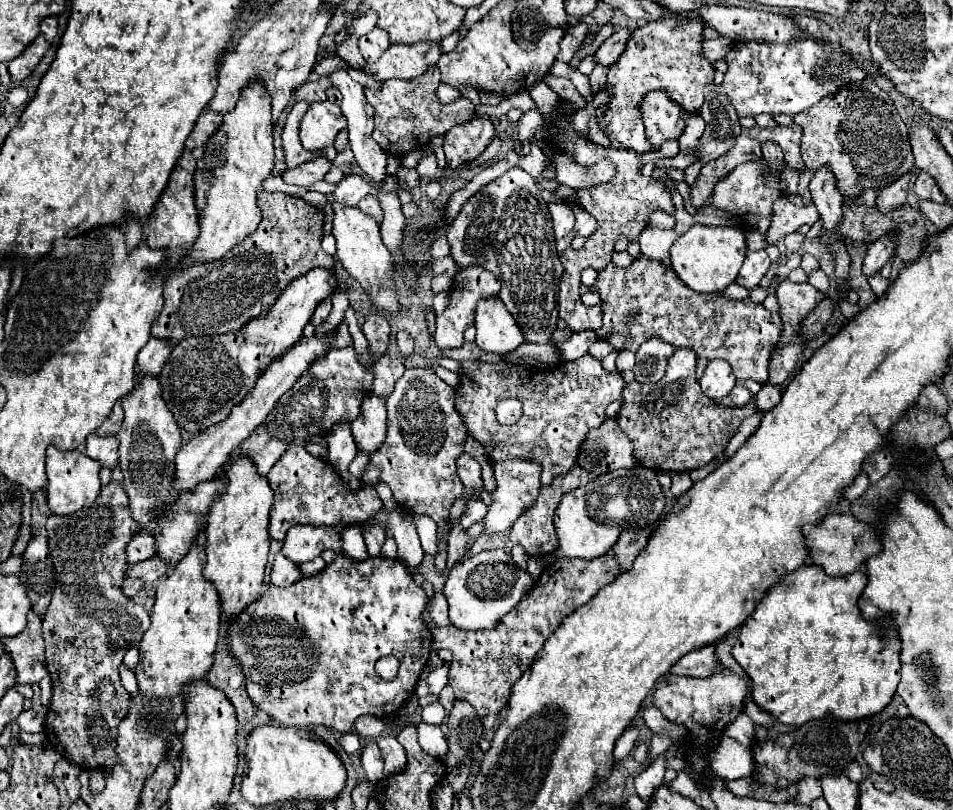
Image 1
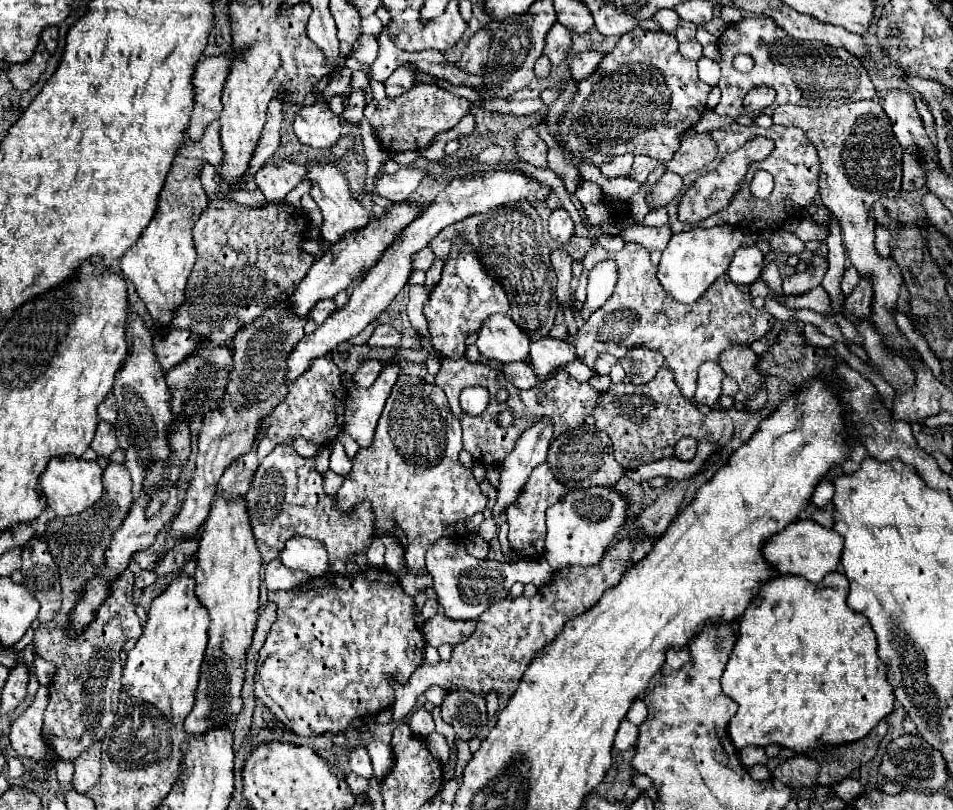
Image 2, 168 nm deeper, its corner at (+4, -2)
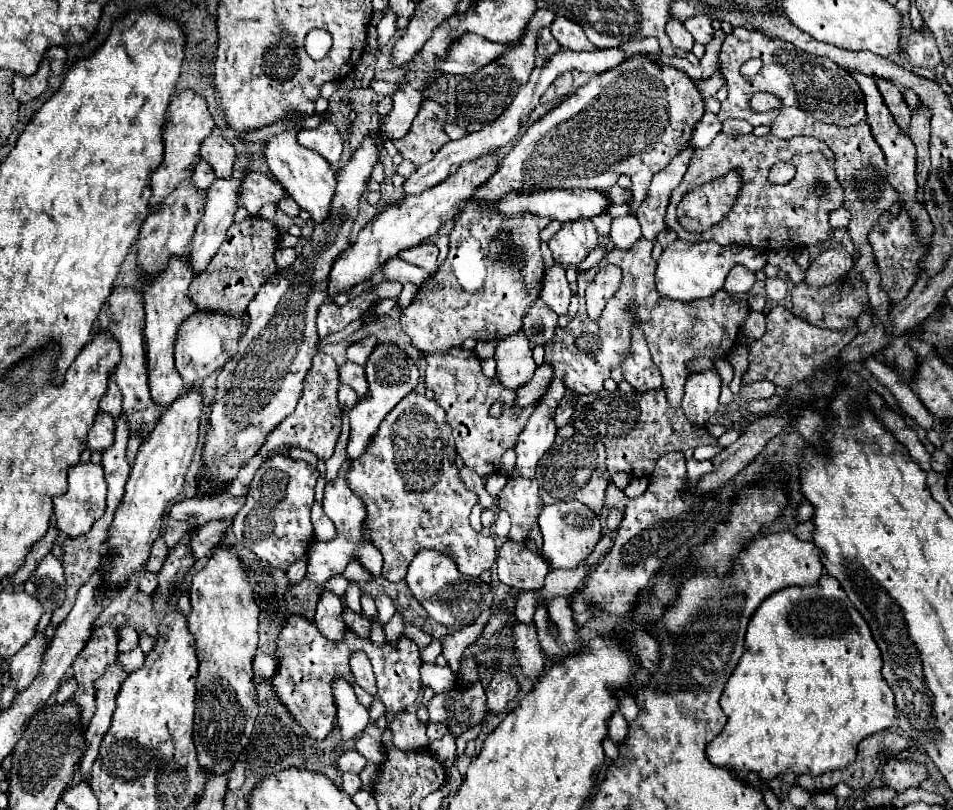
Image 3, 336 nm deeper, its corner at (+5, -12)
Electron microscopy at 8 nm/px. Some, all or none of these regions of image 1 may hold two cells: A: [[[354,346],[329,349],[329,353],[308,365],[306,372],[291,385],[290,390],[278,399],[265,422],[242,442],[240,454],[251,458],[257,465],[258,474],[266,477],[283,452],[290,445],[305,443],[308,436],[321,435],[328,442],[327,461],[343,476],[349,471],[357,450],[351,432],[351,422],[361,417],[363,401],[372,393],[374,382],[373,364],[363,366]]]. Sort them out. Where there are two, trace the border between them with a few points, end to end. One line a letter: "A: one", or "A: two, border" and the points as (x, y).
A: two, border (349, 423), (337, 421), (329, 429), (326, 436)

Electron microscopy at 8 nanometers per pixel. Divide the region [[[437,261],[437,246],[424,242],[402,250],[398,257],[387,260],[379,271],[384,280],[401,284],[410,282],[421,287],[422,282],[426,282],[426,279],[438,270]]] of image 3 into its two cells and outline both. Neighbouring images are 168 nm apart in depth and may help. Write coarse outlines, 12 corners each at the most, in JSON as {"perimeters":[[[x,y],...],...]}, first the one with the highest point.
{"perimeters":[[[424,242],[402,250],[398,258],[436,273],[438,249]],[[398,257],[379,271],[384,280],[419,287],[430,277],[426,270]]]}

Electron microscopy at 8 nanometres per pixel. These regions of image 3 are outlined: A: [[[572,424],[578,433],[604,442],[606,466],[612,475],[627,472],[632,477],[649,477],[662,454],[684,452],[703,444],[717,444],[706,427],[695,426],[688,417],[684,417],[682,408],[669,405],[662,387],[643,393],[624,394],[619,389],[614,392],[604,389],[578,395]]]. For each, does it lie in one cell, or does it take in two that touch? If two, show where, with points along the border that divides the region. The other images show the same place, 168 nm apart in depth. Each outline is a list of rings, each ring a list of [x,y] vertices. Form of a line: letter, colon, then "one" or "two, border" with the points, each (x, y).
A: one

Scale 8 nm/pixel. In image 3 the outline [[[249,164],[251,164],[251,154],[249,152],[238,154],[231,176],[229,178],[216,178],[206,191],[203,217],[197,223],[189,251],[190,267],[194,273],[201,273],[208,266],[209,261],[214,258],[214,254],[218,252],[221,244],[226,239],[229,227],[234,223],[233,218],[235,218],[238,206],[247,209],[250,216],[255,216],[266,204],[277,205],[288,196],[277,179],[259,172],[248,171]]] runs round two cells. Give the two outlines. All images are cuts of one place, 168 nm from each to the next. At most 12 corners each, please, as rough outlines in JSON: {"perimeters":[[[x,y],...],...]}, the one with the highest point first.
{"perimeters":[[[251,154],[206,191],[189,251],[201,273],[234,223]],[[248,171],[238,206],[255,216],[287,196],[277,179]]]}

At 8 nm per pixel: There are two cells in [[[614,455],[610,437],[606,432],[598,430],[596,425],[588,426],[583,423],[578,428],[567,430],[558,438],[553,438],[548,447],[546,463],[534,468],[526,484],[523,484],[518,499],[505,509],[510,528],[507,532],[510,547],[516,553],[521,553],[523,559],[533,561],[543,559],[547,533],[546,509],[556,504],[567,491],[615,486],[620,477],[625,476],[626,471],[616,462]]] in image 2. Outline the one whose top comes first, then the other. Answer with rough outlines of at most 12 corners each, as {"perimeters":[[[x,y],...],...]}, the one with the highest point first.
{"perimeters":[[[583,423],[551,440],[545,464],[567,491],[626,473],[610,437]],[[548,464],[505,509],[510,547],[543,559],[546,509],[567,494]]]}

